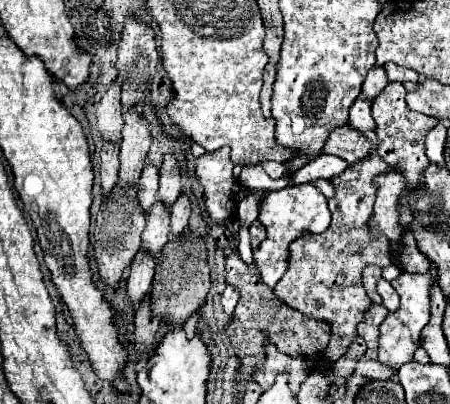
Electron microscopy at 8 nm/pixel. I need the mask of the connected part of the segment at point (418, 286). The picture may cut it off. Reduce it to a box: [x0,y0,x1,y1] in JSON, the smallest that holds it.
[378,265,434,369]

